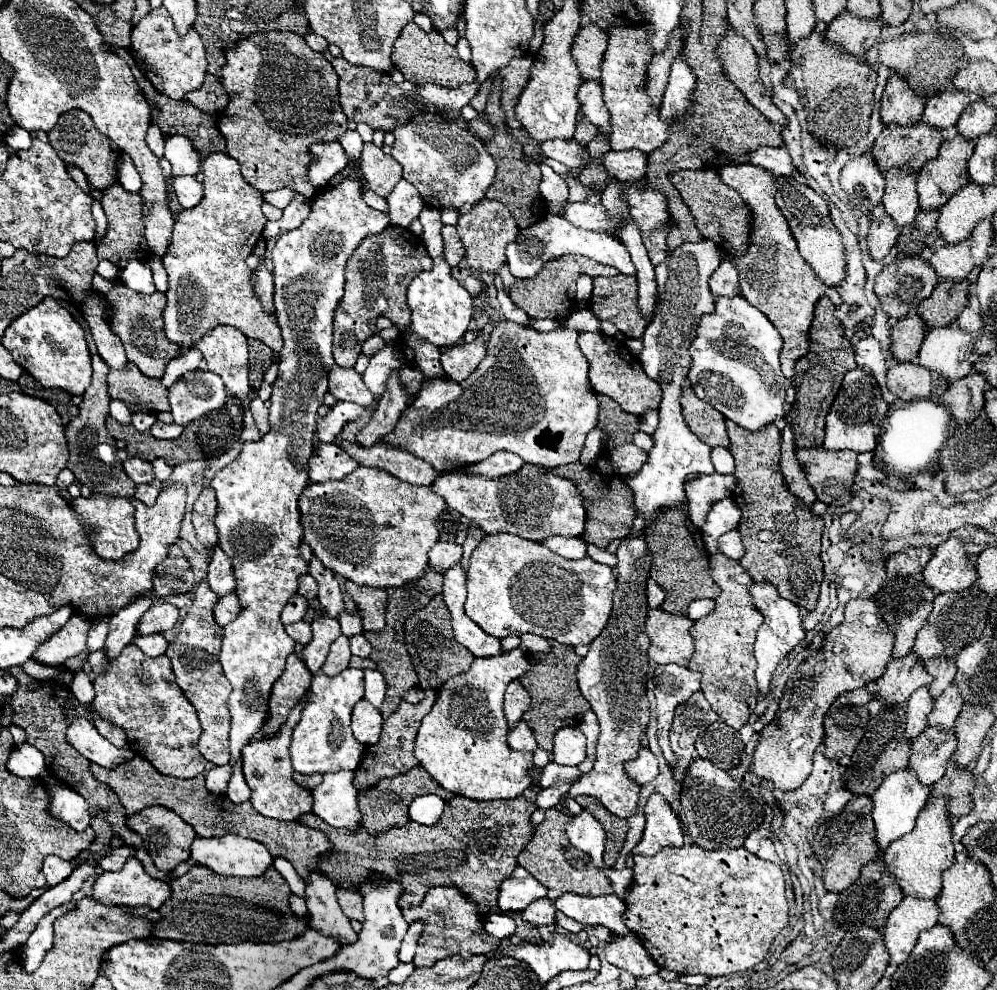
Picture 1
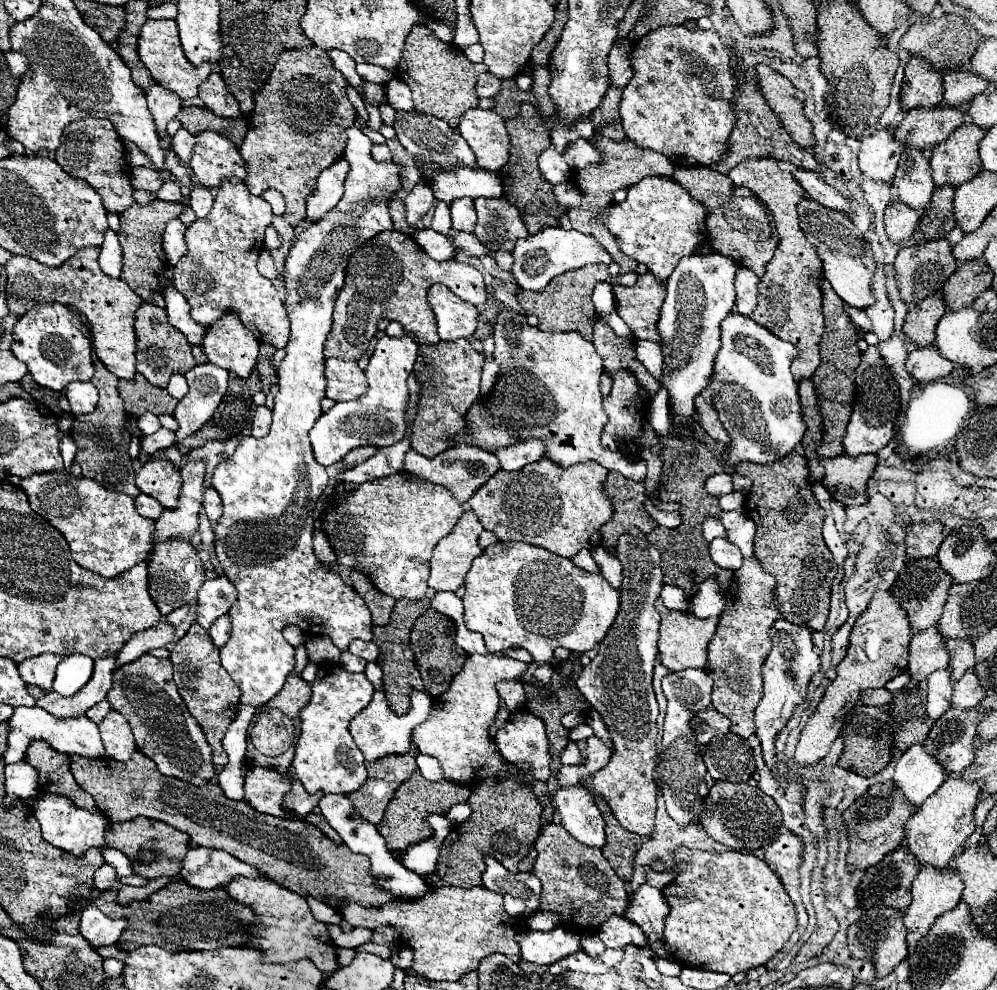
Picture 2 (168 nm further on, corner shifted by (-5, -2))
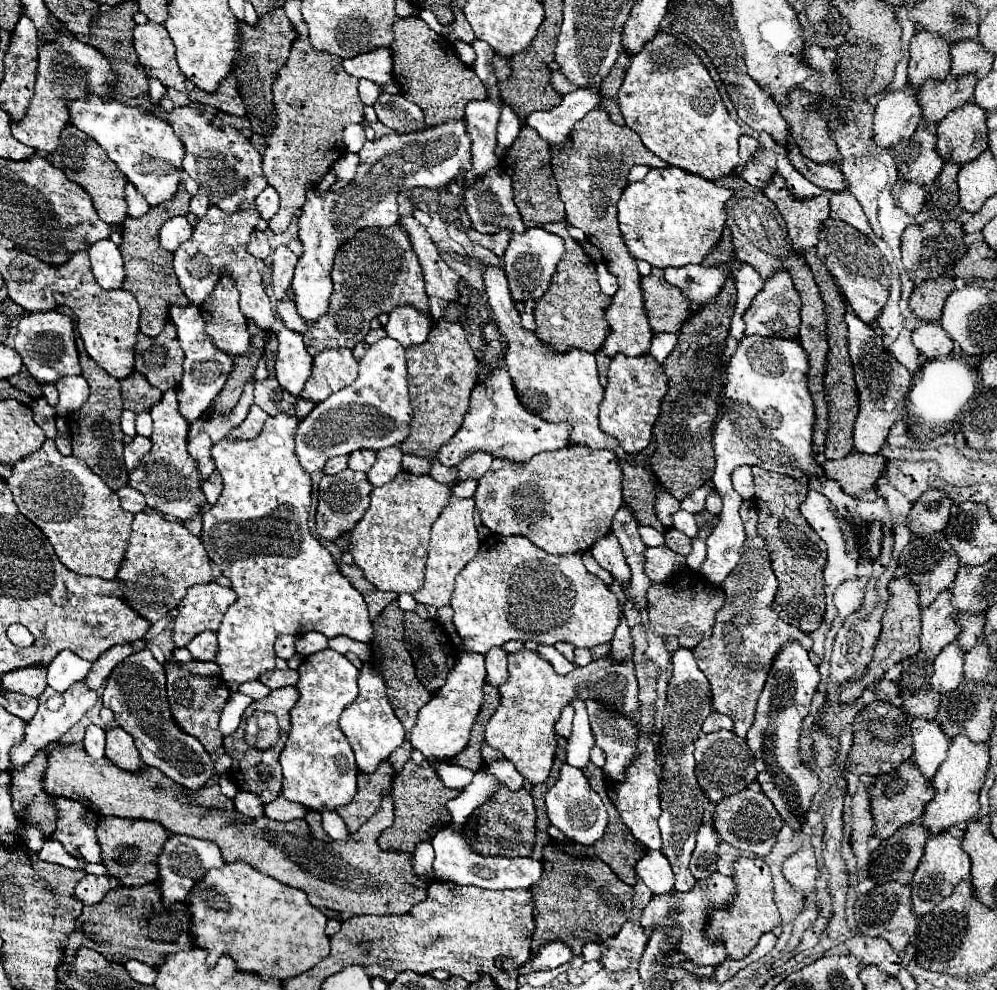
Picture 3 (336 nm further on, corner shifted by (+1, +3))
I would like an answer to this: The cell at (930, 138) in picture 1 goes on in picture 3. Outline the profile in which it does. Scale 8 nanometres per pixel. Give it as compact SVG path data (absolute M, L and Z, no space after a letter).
M966 73L960 77L948 75L944 81L936 81L936 87L922 85L918 91L918 101L922 103L924 121L938 123L948 111L968 103L974 95L976 83L978 83L978 75Z

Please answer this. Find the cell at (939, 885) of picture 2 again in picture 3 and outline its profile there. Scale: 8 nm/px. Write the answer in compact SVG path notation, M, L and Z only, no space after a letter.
M950 831L930 835L928 843L926 843L924 857L920 859L920 865L912 879L912 903L914 903L916 915L928 913L944 897L948 897L958 881L970 877L970 867L972 867L970 855L966 855L966 851L962 849L962 837L954 837Z

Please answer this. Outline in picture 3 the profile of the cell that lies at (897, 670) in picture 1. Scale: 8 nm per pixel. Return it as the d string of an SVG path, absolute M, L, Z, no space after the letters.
M950 589L942 591L936 601L922 611L922 651L928 659L934 659L942 647L952 643L958 633L960 625L956 621L958 611L950 603Z

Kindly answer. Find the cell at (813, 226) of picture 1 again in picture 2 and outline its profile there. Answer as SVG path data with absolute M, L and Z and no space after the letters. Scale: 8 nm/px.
M802 198L798 202L798 224L808 238L808 242L816 248L816 254L822 260L824 276L832 284L834 292L850 306L854 308L866 308L872 304L872 294L870 294L870 280L874 272L874 258L872 250L868 250L862 234L856 230L856 226L848 220L844 212L826 208L810 198Z

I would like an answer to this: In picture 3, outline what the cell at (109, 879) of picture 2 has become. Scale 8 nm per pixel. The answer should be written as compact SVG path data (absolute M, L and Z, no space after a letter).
M86 875L74 889L74 897L80 899L84 905L96 905L104 899L104 895L110 891L112 883L110 879L98 877L98 875Z

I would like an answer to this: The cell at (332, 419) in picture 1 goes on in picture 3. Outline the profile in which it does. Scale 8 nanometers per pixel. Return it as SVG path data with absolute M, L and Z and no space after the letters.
M390 337L380 339L368 347L358 363L358 379L326 401L316 403L296 429L296 457L306 473L320 471L330 457L350 455L356 449L386 449L400 445L408 437L412 407L406 383L404 347Z

